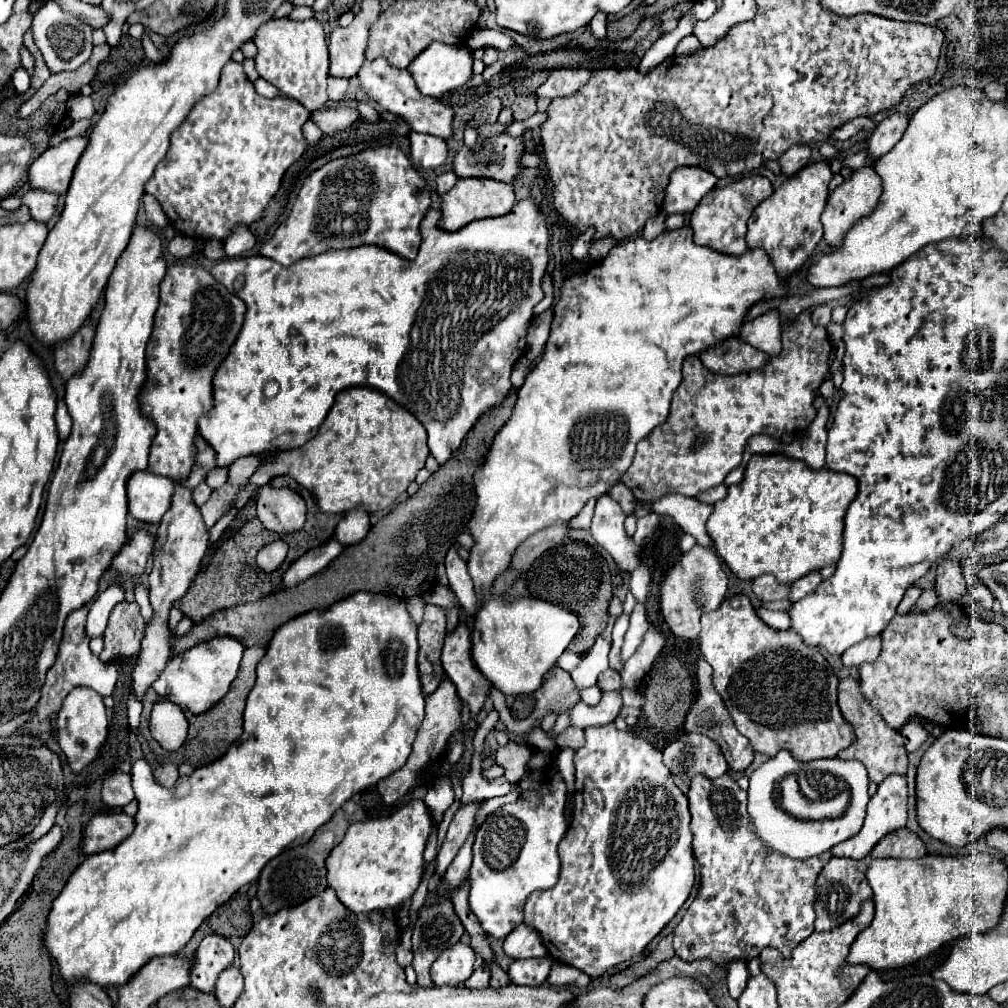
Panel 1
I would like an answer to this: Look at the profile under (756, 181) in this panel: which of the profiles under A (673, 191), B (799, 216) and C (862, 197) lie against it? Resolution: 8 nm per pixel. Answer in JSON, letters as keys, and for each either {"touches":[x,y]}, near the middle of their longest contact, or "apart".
{"A":{"touches":[700,200]},"B":{"touches":[751,215]},"C":"apart"}

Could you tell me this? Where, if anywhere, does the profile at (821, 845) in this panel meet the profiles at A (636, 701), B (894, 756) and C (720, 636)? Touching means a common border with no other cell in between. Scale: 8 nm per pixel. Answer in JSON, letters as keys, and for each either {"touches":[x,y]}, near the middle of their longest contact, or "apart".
{"A":"apart","B":{"touches":[858,761]},"C":{"touches":[799,759]}}

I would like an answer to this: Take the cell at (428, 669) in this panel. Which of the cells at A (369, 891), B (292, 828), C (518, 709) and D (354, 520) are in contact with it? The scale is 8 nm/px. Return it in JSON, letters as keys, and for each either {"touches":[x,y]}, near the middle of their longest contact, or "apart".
{"A":"apart","B":{"touches":[417,663]},"C":"apart","D":"apart"}

